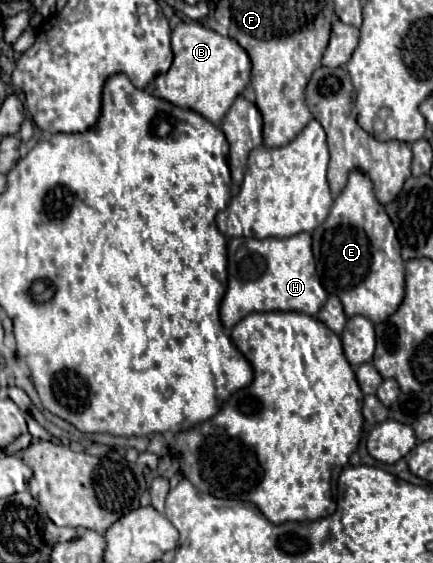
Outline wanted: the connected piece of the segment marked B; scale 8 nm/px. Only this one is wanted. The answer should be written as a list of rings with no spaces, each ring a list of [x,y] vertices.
[[[180,22],[172,30],[172,52],[170,70],[154,78],[144,90],[156,98],[164,98],[166,94],[168,102],[190,108],[210,122],[220,124],[232,102],[250,82],[250,58],[244,48],[236,40],[220,36],[198,22]]]

